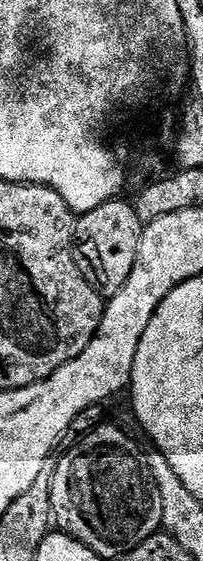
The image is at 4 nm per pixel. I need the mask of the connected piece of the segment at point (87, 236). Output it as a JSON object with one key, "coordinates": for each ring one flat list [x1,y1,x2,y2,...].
{"coordinates":[[115,198,104,202,96,210,81,213,74,229,74,257,80,274,103,298,118,293,128,282,132,266,136,266,136,254,140,250,143,225,136,214,133,203,128,199]]}

